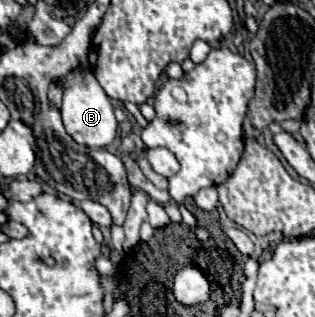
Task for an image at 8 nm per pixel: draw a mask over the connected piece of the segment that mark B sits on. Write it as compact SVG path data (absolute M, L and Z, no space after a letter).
M91 72L87 74L69 74L65 82L65 94L63 94L63 104L61 104L61 118L67 134L83 146L89 148L103 148L113 142L117 136L117 122L113 114L113 106L109 96L103 92L99 82Z

